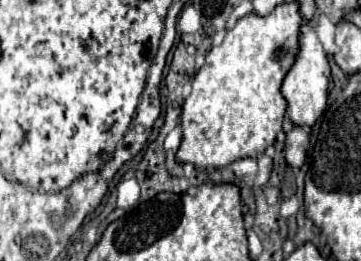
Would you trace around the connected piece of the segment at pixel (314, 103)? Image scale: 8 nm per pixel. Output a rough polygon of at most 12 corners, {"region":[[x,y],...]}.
{"region":[[309,24],[281,84],[287,114],[313,126],[333,88],[327,54]]}

